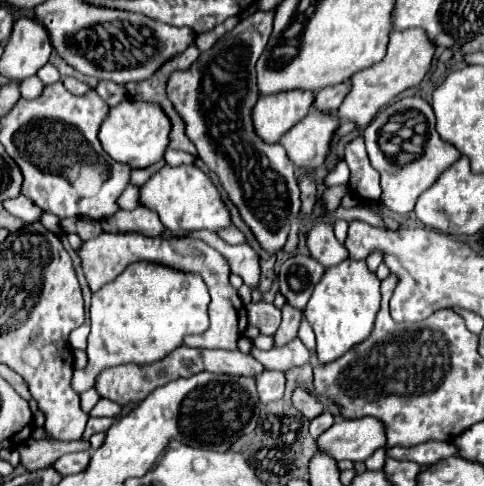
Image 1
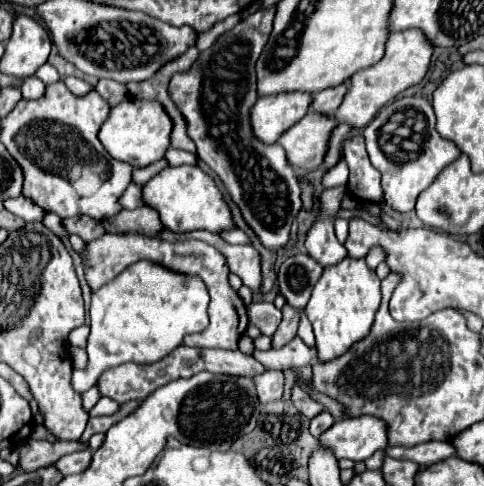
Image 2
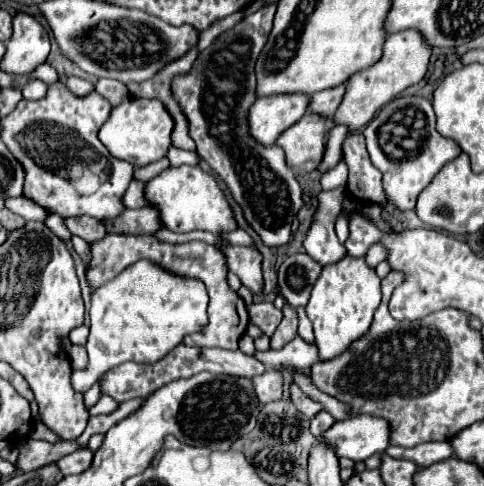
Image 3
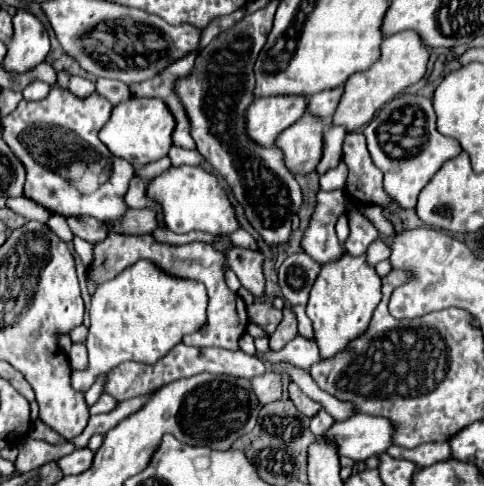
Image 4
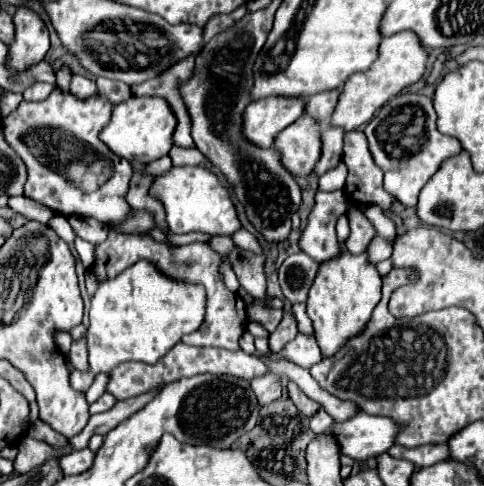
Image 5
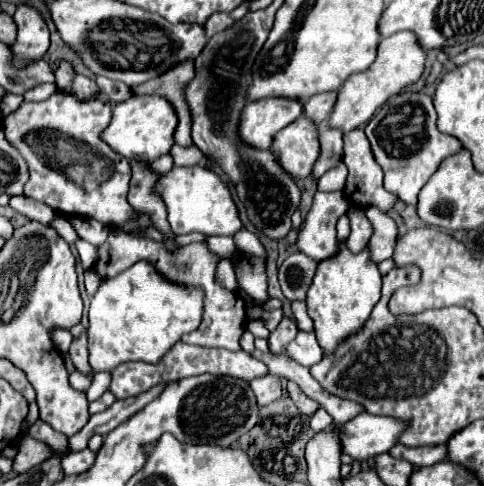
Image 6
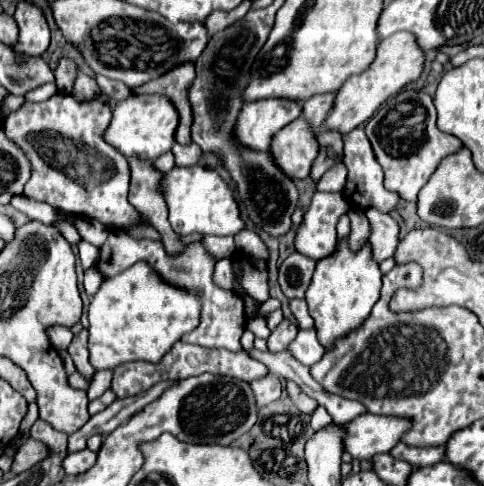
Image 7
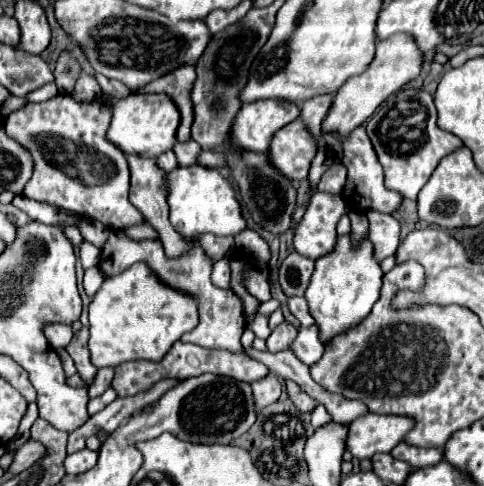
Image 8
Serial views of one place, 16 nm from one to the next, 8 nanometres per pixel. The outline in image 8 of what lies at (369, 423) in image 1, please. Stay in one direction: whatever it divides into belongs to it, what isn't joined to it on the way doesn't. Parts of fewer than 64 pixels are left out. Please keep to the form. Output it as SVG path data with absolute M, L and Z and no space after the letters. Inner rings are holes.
M368 414L362 416L360 420L352 420L348 424L348 440L346 448L352 452L356 458L372 458L378 452L390 452L398 442L406 438L406 434L414 428L416 420L412 416L390 416L390 414Z

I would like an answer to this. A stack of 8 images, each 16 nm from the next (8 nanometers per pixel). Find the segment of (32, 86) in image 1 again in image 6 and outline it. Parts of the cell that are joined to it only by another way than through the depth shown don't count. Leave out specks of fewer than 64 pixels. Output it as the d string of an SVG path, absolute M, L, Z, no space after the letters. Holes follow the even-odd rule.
M42 84L42 86L36 86L32 90L28 90L24 94L24 100L32 100L32 102L40 102L40 100L46 100L50 98L50 94L56 92L56 86L54 84Z

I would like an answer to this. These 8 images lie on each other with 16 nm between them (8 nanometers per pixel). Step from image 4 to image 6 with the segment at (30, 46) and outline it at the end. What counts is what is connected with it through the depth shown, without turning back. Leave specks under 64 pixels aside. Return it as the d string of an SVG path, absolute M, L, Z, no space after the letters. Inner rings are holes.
M18 4L14 22L18 26L16 44L10 46L14 54L14 64L24 66L28 60L42 58L50 46L50 30L40 10L30 4Z

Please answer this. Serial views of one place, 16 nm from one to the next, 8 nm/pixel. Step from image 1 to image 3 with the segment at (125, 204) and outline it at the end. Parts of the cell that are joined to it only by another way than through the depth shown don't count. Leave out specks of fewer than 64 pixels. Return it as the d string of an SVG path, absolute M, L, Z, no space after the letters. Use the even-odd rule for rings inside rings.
M140 180L130 182L130 186L124 194L124 200L122 200L126 204L126 208L144 208L144 206L156 208L154 204L148 204L148 200L144 200L144 184L146 182L140 182Z

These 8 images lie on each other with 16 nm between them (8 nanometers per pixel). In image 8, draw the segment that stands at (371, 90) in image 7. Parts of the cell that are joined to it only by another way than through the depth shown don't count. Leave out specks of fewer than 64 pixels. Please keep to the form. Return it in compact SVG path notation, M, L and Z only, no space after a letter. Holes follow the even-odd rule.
M396 34L388 40L378 42L376 56L370 62L370 66L360 76L354 76L352 80L348 80L336 92L330 112L322 122L322 130L328 134L336 132L344 140L344 136L348 136L360 124L364 124L390 94L398 92L406 82L414 80L420 74L420 66L422 66L422 52L416 50L416 42L412 40L412 36Z

